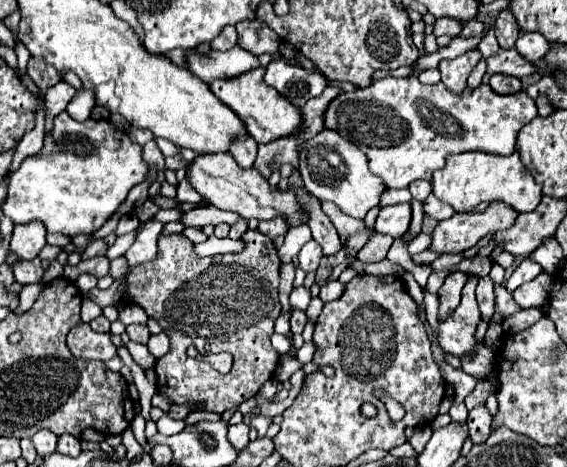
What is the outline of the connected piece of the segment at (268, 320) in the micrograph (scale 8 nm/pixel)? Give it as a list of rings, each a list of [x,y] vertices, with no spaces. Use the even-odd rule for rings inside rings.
[[[246,231],[246,233],[242,235],[242,241],[246,243],[246,247],[244,247],[240,253],[232,253],[232,255],[230,255],[230,261],[224,263],[222,259],[214,259],[214,257],[196,257],[196,255],[194,255],[194,243],[192,243],[190,239],[186,239],[182,233],[160,235],[160,237],[158,237],[158,255],[156,255],[156,259],[148,261],[148,263],[140,263],[140,265],[136,265],[134,269],[128,271],[128,277],[126,277],[126,291],[122,293],[122,301],[124,301],[124,303],[134,303],[134,305],[142,307],[142,309],[148,313],[148,317],[156,319],[156,321],[164,327],[164,333],[166,333],[166,335],[170,337],[170,341],[172,341],[170,353],[164,355],[164,357],[160,357],[160,359],[156,361],[154,369],[156,369],[156,375],[158,375],[158,385],[156,385],[158,391],[164,393],[164,395],[168,395],[168,397],[172,399],[172,403],[176,403],[176,405],[180,405],[180,403],[198,403],[198,401],[200,401],[200,403],[206,405],[206,411],[224,413],[224,411],[236,409],[242,401],[246,401],[246,399],[250,399],[252,395],[256,395],[256,393],[260,391],[260,387],[262,387],[266,381],[270,381],[270,379],[274,377],[274,369],[276,369],[276,365],[278,365],[280,355],[278,355],[276,349],[272,347],[270,337],[272,337],[272,333],[274,333],[274,321],[278,319],[278,315],[280,315],[280,311],[282,311],[280,301],[278,301],[278,267],[280,267],[280,259],[278,259],[278,255],[276,255],[276,247],[274,247],[272,239],[266,237],[266,235],[262,235],[260,231]],[[190,345],[194,345],[202,355],[206,355],[206,353],[218,353],[218,351],[230,351],[230,353],[234,355],[232,371],[230,371],[228,375],[220,375],[216,369],[204,367],[202,361],[190,359],[190,357],[186,355],[186,349],[188,349]]]

